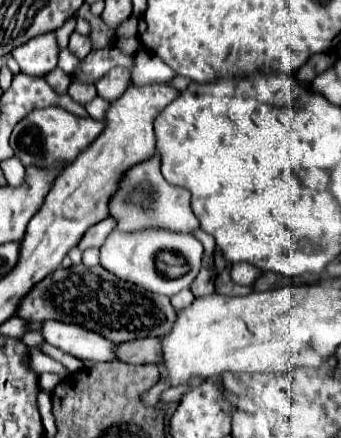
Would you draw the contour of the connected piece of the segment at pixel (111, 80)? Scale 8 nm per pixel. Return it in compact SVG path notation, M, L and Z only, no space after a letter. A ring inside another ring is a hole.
M113 68L109 70L109 74L105 74L101 80L95 82L95 88L101 98L113 102L127 90L129 84L131 84L131 72L127 68Z

